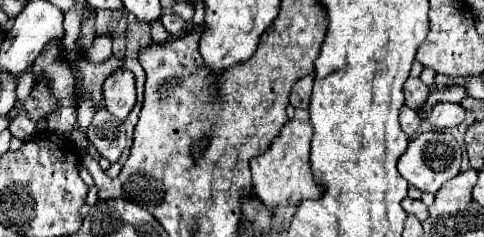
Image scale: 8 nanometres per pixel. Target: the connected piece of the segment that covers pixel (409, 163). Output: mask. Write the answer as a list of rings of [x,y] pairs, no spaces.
[[[423,132],[415,140],[409,142],[409,148],[399,158],[399,172],[401,176],[421,192],[437,192],[447,180],[459,174],[461,164],[461,146],[449,132]]]

